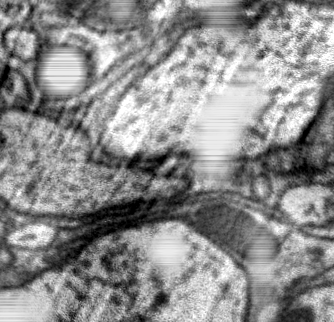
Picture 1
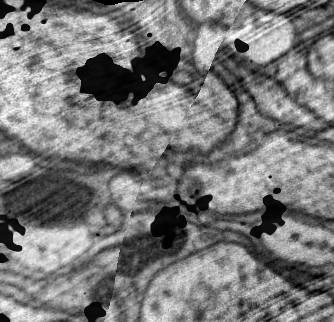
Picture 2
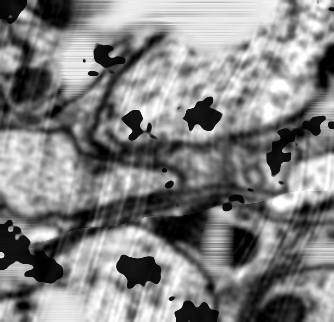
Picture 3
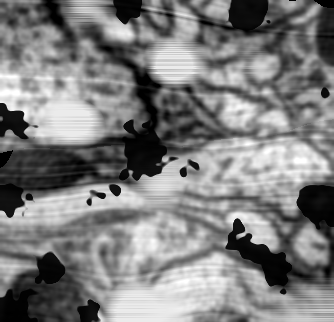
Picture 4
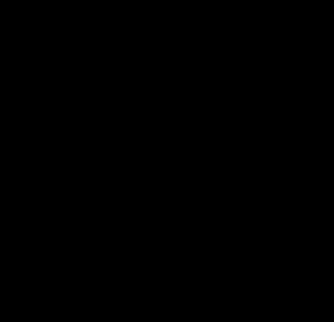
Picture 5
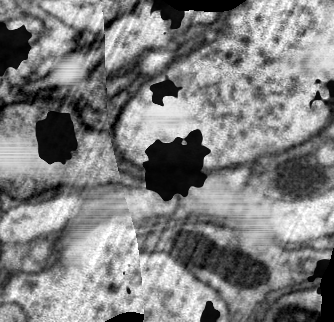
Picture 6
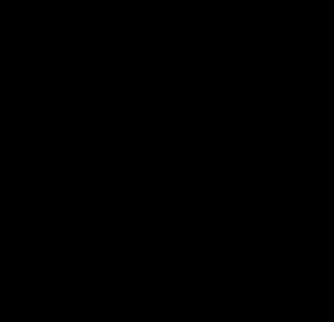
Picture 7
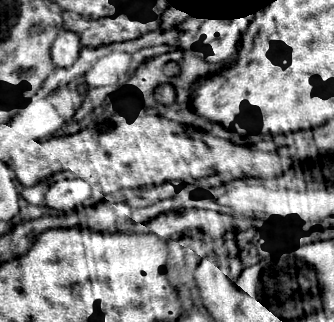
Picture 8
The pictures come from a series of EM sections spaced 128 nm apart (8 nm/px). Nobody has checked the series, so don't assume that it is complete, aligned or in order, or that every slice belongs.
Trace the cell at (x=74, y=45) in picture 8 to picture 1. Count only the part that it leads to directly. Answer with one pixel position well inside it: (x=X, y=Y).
(x=22, y=43)

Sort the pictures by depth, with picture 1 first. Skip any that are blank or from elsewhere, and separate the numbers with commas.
1, 3, 6, 2, 4, 8

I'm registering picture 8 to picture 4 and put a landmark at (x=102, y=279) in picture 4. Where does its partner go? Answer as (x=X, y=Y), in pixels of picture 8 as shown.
(x=247, y=259)

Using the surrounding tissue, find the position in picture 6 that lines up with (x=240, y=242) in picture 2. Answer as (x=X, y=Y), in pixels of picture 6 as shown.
(x=111, y=212)

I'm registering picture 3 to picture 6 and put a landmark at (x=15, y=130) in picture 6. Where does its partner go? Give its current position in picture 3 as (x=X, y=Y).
(x=21, y=148)

